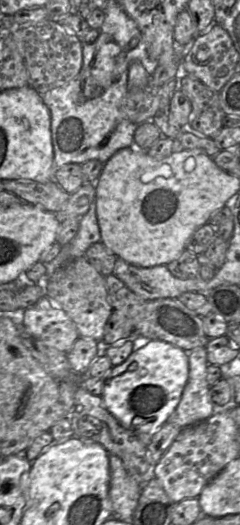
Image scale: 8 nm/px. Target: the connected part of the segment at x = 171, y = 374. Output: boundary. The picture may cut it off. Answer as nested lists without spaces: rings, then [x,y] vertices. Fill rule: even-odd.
[[[151,340],[134,350],[104,379],[101,395],[105,408],[135,435],[154,435],[179,404],[189,377],[188,352],[164,341]]]

